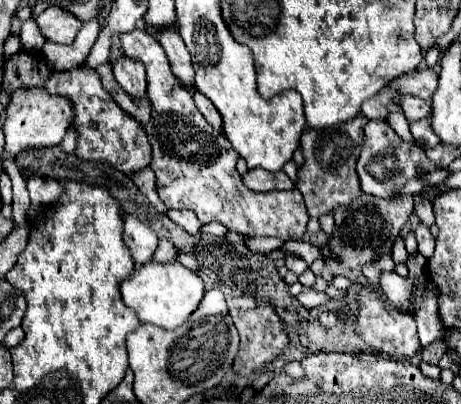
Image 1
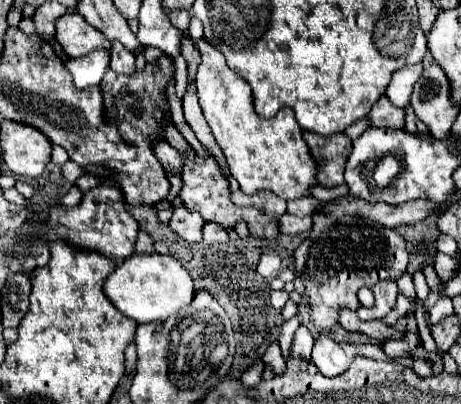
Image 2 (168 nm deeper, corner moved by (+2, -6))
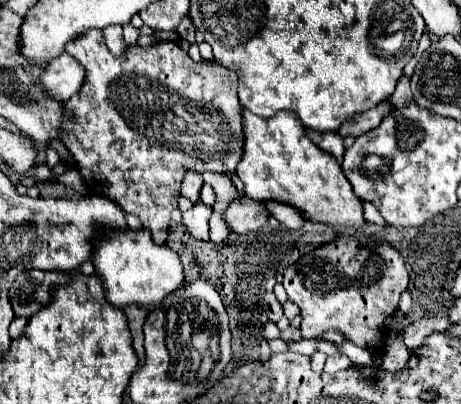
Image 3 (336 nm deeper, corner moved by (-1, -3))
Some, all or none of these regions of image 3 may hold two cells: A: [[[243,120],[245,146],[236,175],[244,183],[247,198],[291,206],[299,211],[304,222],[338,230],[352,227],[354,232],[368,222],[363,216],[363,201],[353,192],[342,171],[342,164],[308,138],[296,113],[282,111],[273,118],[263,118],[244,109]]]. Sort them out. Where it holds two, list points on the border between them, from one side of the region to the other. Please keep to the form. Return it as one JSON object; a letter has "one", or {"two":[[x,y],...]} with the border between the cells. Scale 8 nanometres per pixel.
{"A":"one"}

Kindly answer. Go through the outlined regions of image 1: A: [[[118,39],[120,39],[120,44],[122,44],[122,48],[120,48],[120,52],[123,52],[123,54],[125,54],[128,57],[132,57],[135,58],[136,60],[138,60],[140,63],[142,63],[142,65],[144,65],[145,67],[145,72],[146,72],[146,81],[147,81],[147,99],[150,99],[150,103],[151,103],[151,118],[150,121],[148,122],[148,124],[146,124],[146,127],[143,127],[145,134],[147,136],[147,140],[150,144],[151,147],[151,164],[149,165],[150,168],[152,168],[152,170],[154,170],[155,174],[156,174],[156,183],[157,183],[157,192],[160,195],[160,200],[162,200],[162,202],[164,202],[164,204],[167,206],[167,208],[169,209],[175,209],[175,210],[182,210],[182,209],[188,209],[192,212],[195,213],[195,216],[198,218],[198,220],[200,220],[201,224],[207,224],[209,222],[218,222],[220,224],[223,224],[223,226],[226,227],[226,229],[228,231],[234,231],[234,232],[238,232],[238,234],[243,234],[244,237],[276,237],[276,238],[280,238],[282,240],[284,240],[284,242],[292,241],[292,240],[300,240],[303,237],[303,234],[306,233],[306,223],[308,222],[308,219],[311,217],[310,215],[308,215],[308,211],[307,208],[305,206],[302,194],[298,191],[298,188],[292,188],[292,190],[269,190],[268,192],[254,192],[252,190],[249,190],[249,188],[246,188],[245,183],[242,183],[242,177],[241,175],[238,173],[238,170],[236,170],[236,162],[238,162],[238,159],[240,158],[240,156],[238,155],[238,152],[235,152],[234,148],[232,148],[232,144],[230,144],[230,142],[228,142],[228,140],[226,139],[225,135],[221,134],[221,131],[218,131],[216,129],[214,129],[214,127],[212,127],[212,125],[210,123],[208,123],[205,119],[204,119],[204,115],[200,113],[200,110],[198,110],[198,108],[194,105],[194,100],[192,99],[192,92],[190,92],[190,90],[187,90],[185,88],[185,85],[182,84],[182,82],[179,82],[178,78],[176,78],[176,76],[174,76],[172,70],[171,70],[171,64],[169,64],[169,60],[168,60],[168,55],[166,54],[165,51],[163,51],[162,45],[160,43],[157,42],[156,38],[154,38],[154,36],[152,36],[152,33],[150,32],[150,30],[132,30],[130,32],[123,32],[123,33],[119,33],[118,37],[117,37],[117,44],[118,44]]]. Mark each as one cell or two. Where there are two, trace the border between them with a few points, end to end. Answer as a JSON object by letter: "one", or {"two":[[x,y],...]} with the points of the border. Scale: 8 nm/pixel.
{"A":"one"}

